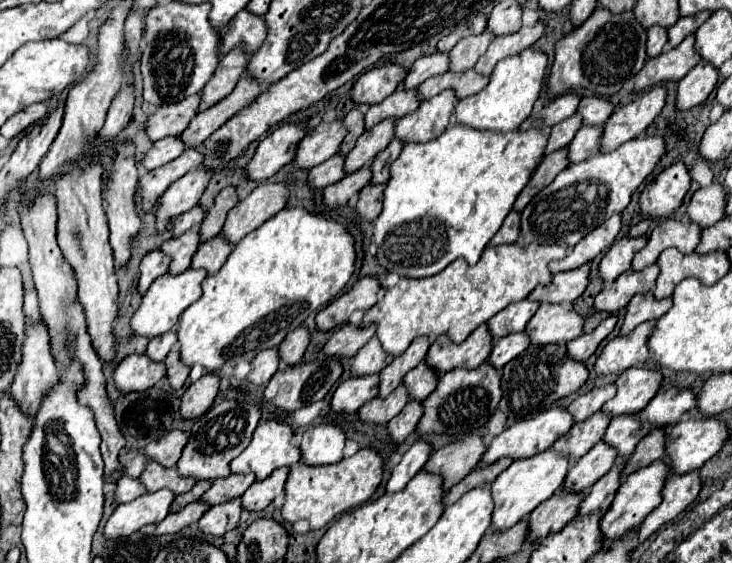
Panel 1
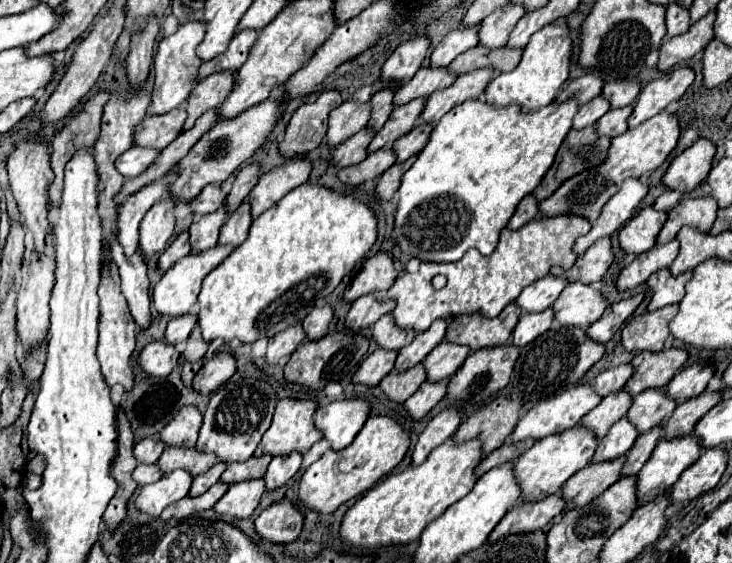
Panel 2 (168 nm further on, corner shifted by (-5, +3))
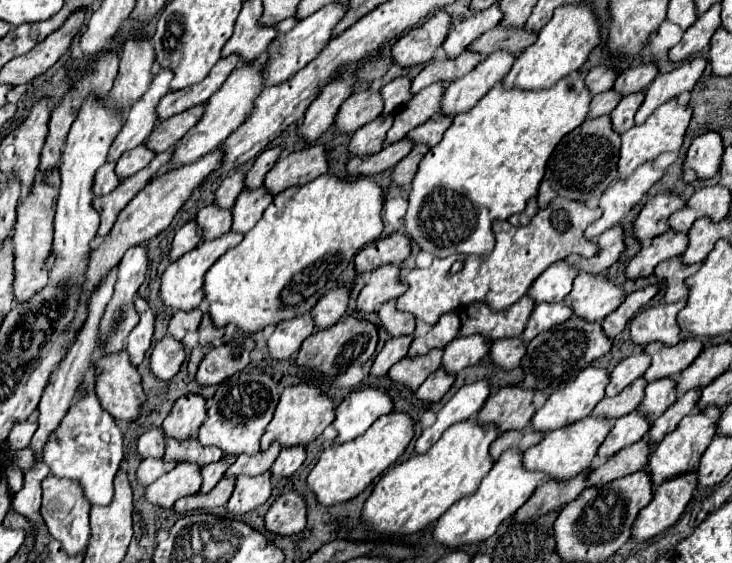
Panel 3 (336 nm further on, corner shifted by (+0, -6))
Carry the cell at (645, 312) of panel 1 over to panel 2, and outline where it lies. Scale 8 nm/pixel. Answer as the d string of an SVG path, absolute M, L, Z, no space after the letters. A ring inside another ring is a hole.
M660 269L660 271L652 273L648 279L648 285L652 291L652 301L648 305L648 311L656 311L656 309L662 309L666 305L680 303L680 299L686 293L684 285L690 277L692 277L692 271L686 271L678 277L672 275L670 269Z

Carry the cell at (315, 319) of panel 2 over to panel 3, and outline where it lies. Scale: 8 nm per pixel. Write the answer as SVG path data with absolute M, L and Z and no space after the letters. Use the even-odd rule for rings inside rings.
M333 288L331 292L327 292L327 296L323 296L323 300L319 300L319 304L315 304L315 308L311 310L315 328L325 330L337 324L347 310L347 300L349 300L349 288Z

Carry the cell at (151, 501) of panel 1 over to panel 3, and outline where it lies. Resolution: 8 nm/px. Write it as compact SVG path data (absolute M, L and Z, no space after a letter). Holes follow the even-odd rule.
M177 464L171 472L163 474L145 488L147 502L161 508L171 508L179 498L197 494L201 486L199 470L201 468L195 464Z

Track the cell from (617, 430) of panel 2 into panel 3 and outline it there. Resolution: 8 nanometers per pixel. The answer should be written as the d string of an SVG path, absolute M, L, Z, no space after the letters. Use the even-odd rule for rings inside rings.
M631 412L623 418L617 418L613 428L609 430L605 442L599 446L597 458L607 460L613 454L617 454L619 450L623 450L625 446L639 442L645 436L647 428L649 428L649 422L643 416L639 416L637 412Z

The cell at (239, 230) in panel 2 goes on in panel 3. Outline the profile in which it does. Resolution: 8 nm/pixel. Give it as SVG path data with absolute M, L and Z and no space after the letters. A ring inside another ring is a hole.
M257 188L255 192L241 192L233 206L233 226L231 232L247 234L261 218L263 210L271 204L271 196L267 196L265 188Z

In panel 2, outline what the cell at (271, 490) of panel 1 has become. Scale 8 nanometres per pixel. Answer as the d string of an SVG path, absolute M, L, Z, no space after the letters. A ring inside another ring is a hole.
M296 451L290 453L288 457L274 457L264 475L266 489L274 491L274 489L282 487L290 477L296 475L296 471L300 469L300 463L302 463L302 455Z

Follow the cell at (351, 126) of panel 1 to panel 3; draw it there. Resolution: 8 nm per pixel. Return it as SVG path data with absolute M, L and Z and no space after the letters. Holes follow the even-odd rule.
M395 78L393 82L385 84L381 88L381 96L383 96L383 112L381 112L381 116L395 114L397 108L401 108L405 102L411 100L409 78Z

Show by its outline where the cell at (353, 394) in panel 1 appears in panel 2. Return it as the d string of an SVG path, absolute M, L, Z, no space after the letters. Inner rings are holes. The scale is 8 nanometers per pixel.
M376 349L372 355L364 359L360 369L354 375L354 383L366 383L366 385L378 385L394 367L398 351L382 351Z

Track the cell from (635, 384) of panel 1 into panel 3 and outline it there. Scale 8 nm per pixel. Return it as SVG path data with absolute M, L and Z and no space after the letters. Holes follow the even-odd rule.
M683 340L677 346L663 346L659 342L651 342L645 346L645 354L651 358L651 366L643 374L647 382L655 382L661 378L671 378L683 372L695 356L699 356L703 344L699 340Z

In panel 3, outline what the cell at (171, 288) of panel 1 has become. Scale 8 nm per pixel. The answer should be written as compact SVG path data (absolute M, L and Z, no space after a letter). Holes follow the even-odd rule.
M229 232L227 236L221 236L219 240L211 240L211 242L201 242L195 250L191 250L189 254L181 256L181 260L169 264L169 268L165 270L163 278L161 278L161 288L159 288L159 300L163 302L165 308L171 308L173 312L189 312L189 310L195 310L201 300L203 300L203 292L201 292L201 286L203 286L203 278L207 274L207 270L231 248L235 248L239 242L243 240L243 234L235 234L235 232Z

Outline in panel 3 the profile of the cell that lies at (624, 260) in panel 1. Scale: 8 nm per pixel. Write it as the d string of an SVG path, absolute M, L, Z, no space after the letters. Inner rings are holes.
M659 194L653 200L649 200L639 212L639 216L633 220L633 238L637 242L647 242L667 232L669 216L679 208L683 208L683 204L685 200L673 194Z

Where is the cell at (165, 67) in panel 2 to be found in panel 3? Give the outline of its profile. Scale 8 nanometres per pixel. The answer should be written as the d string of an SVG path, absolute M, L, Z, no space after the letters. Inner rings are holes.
M161 68L155 74L145 96L137 104L131 106L131 112L127 114L127 120L125 120L121 132L117 134L115 142L111 144L109 160L117 160L123 152L139 146L141 142L145 142L149 138L155 124L159 122L157 104L169 92L171 80L173 80L173 68Z

